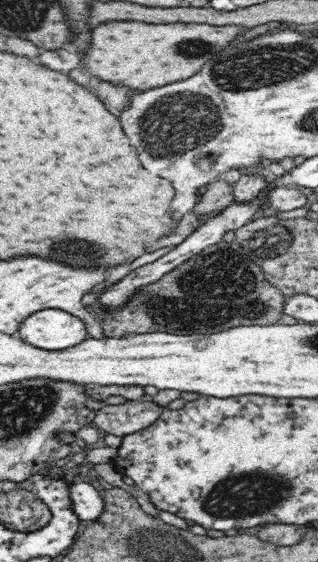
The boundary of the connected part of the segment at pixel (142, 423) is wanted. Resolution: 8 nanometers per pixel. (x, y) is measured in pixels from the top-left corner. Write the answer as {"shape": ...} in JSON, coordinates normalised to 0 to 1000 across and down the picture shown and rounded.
{"shape":[[[572,708],[535,714],[522,724],[484,712],[475,715],[412,712],[377,721],[327,717],[280,756],[296,765],[327,767],[336,774],[384,779],[425,767],[459,763],[503,744],[509,733],[569,728],[582,717],[585,714]]]}

